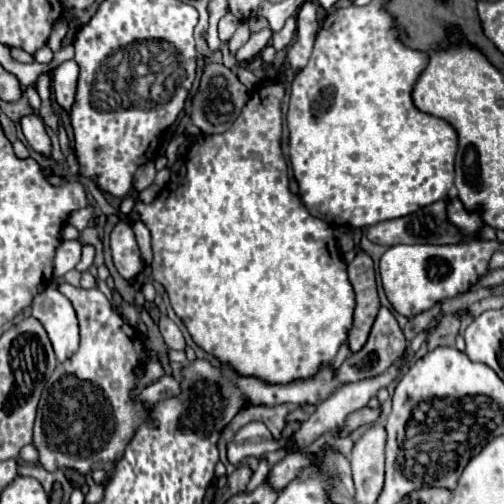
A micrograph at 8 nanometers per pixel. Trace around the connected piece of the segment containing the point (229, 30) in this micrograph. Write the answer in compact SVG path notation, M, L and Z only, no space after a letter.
M226 13L222 19L220 19L220 23L218 23L218 31L220 31L220 39L222 41L228 41L230 37L232 37L232 33L236 31L236 27L238 27L238 19L232 15L232 13Z

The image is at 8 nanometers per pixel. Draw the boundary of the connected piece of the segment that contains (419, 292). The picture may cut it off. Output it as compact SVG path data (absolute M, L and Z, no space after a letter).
M472 241L466 245L394 245L380 257L380 279L384 293L396 313L414 317L442 299L468 291L488 271L488 261L498 251L498 241Z

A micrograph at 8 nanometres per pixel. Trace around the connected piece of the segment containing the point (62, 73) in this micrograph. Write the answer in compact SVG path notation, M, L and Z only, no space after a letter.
M64 61L56 71L52 71L54 99L66 113L70 113L76 97L76 81L78 81L76 61Z

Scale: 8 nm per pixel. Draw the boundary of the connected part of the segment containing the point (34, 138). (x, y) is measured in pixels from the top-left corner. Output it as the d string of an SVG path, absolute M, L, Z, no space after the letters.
M28 115L28 117L22 117L22 131L24 131L24 137L28 141L28 145L42 153L44 157L50 157L50 151L52 151L52 143L50 143L50 137L46 133L46 127L42 123L42 119L38 115Z

